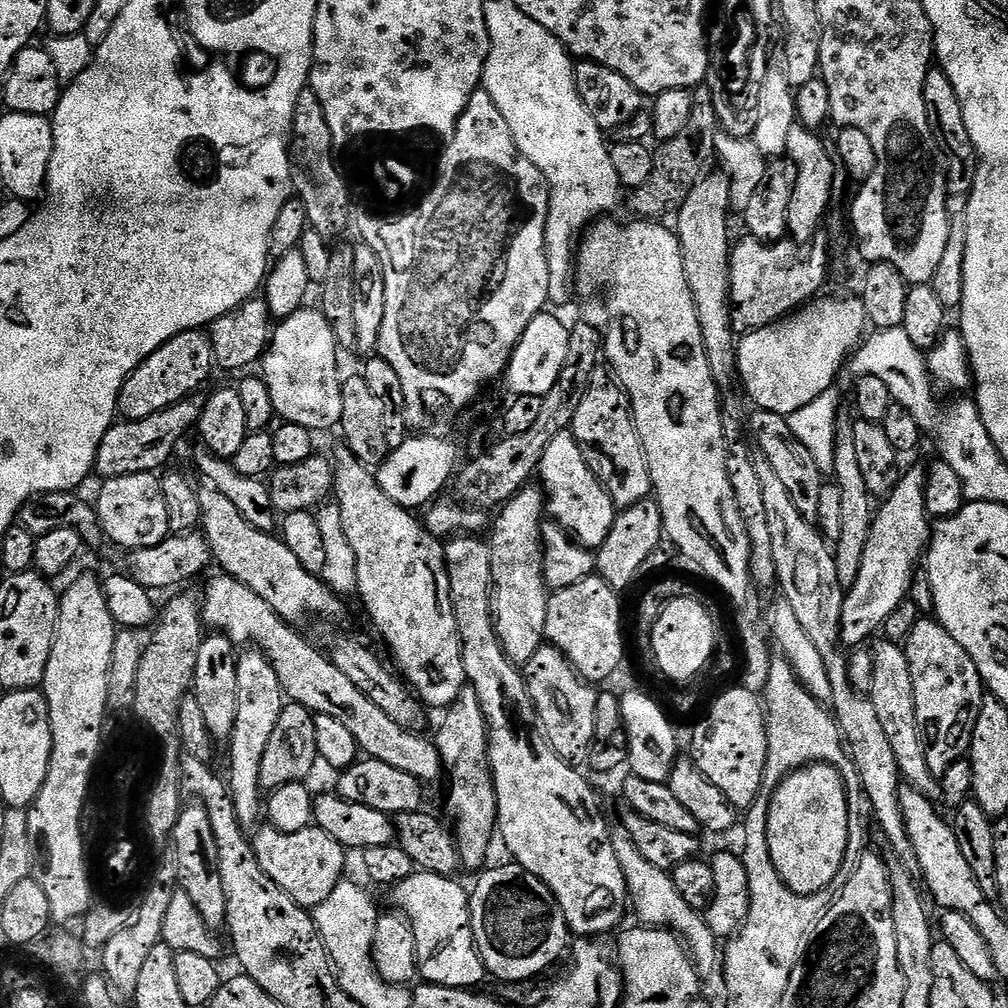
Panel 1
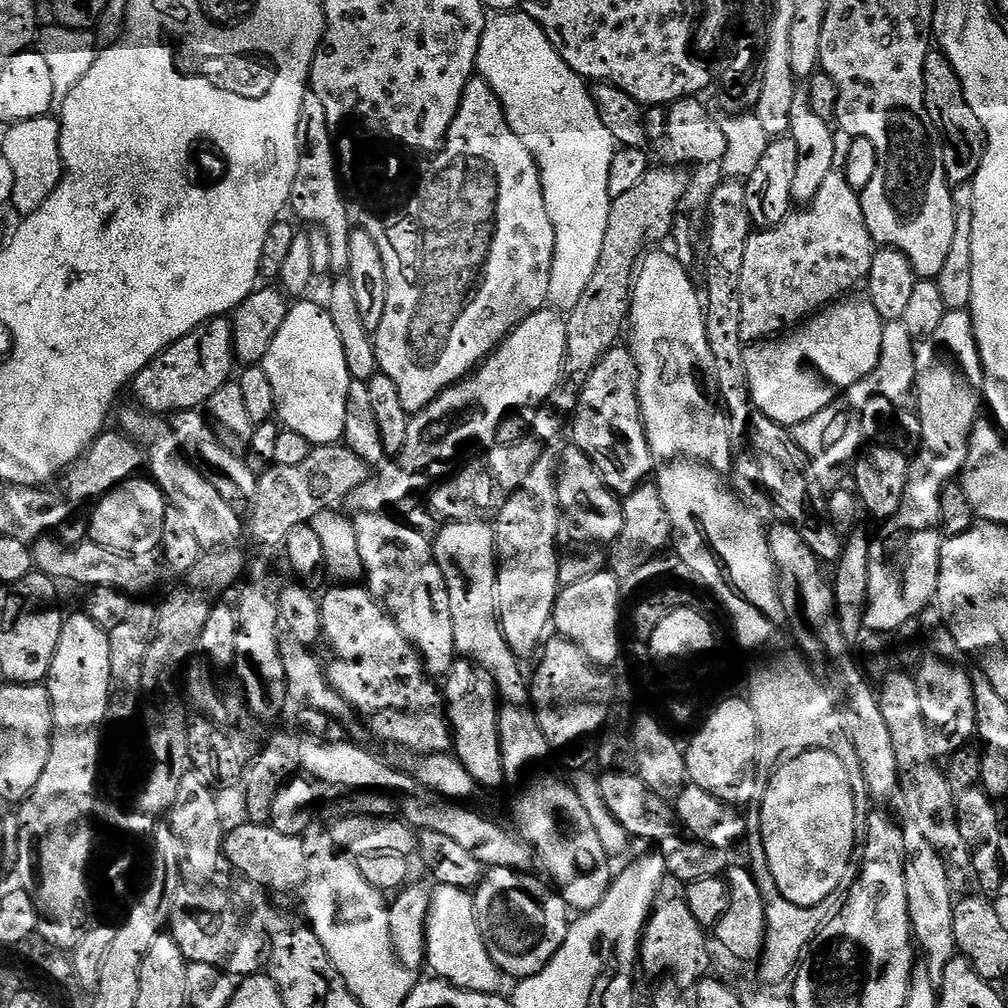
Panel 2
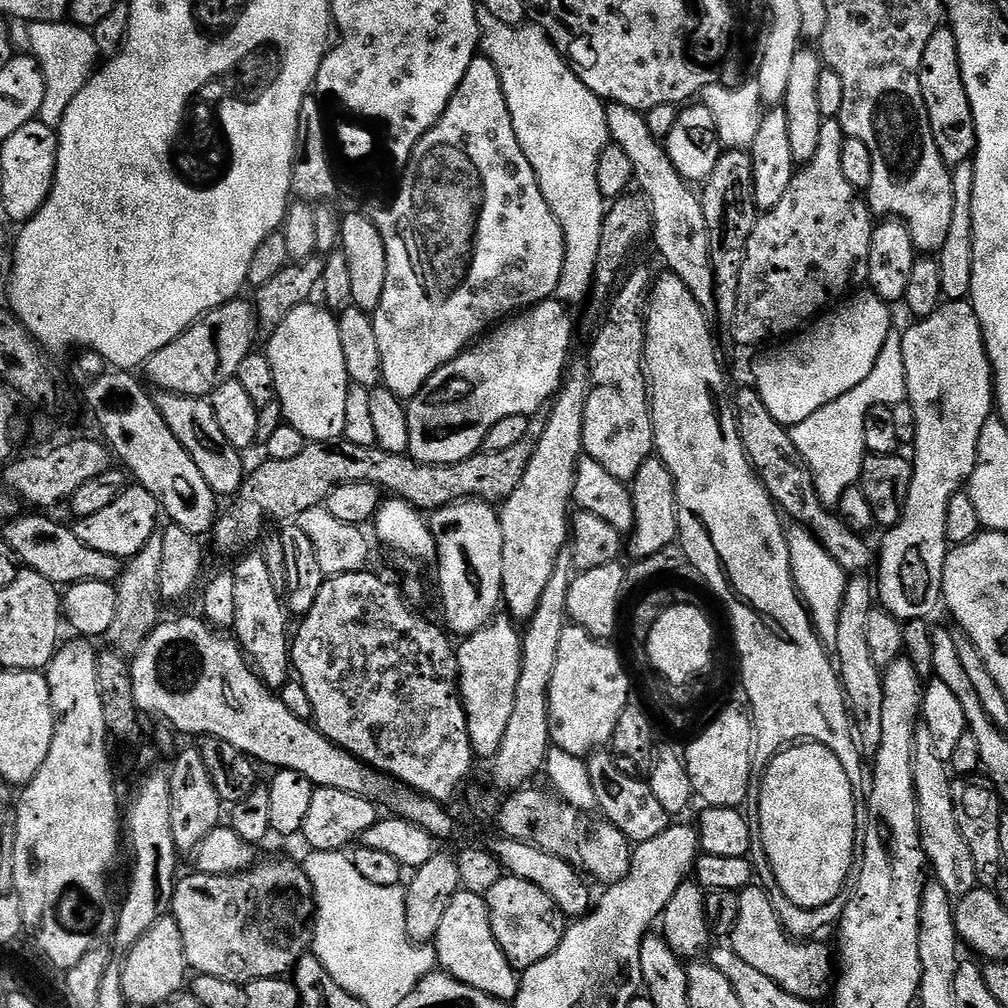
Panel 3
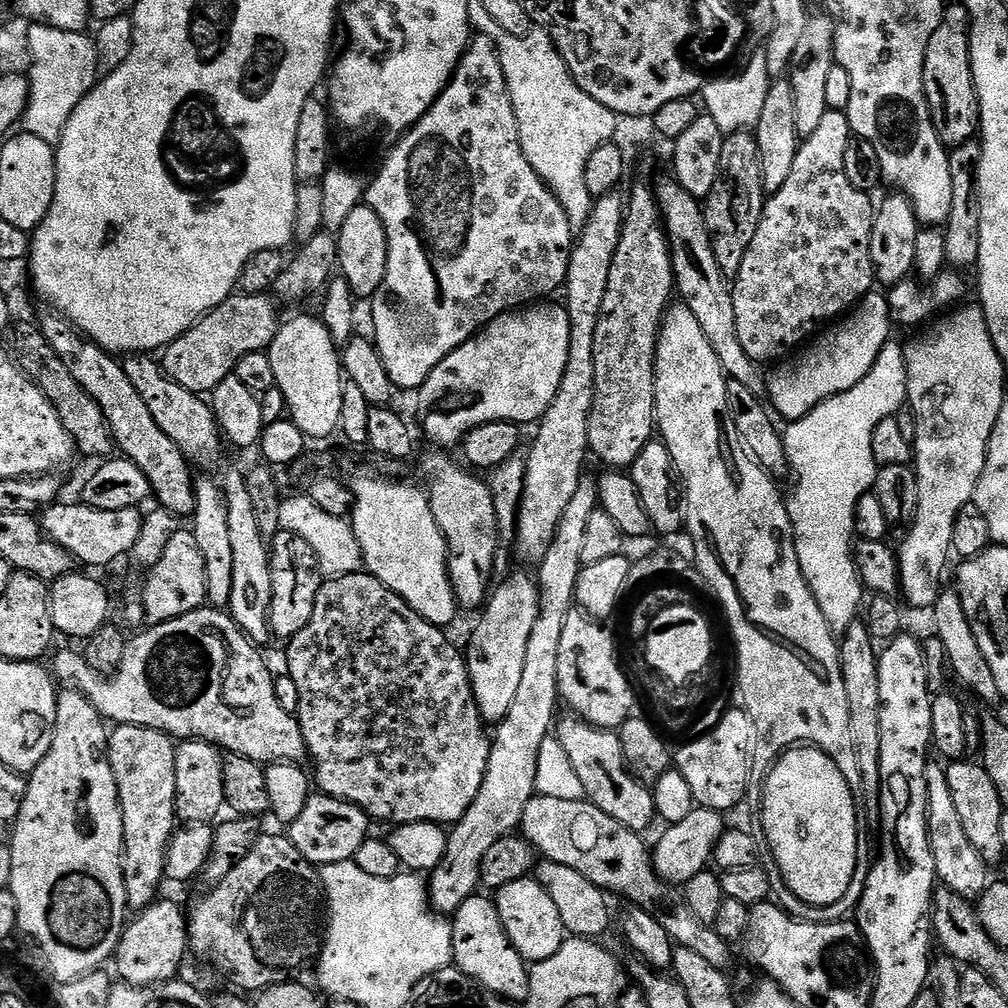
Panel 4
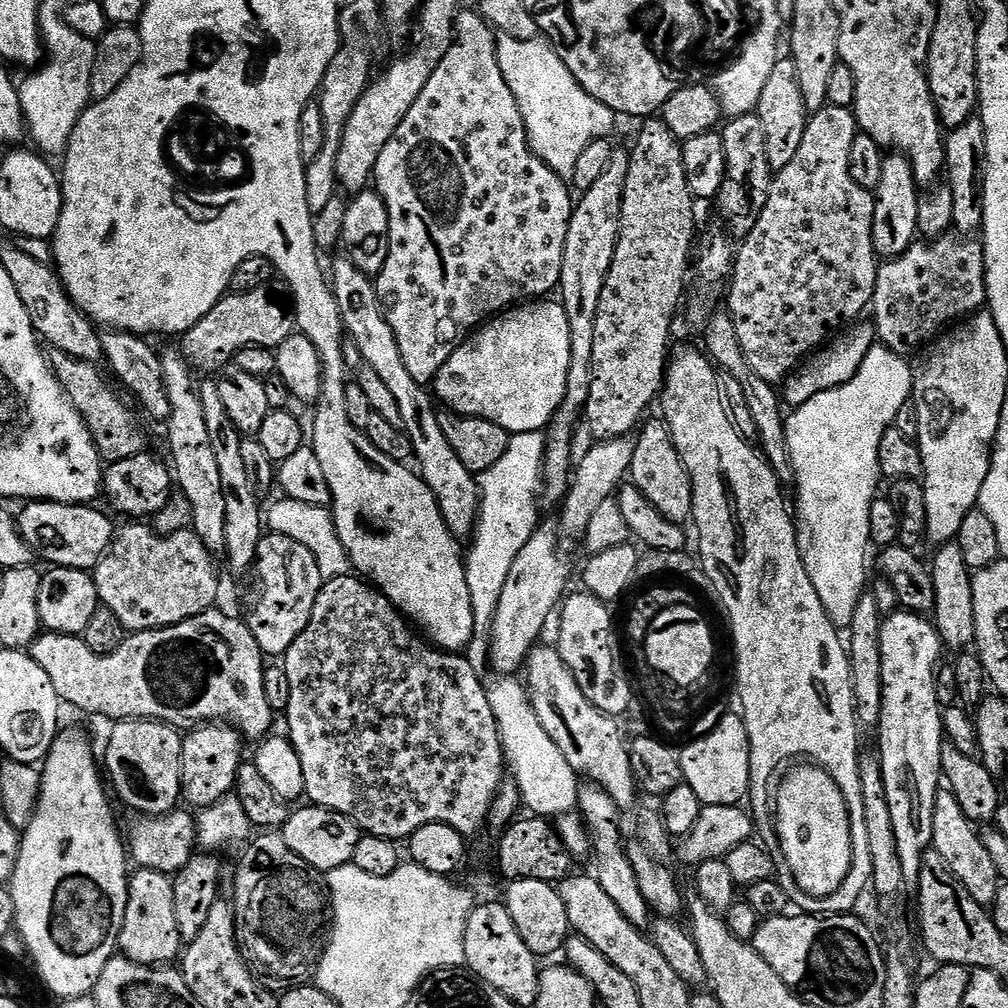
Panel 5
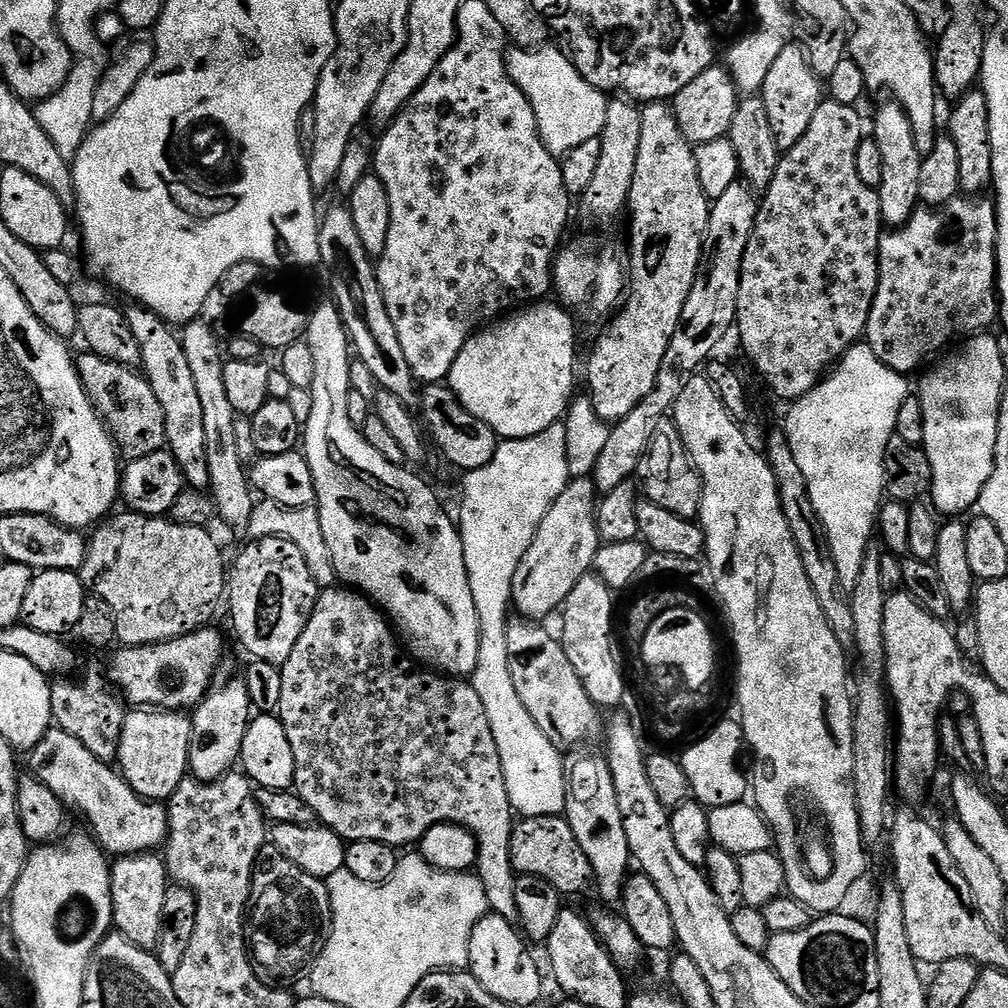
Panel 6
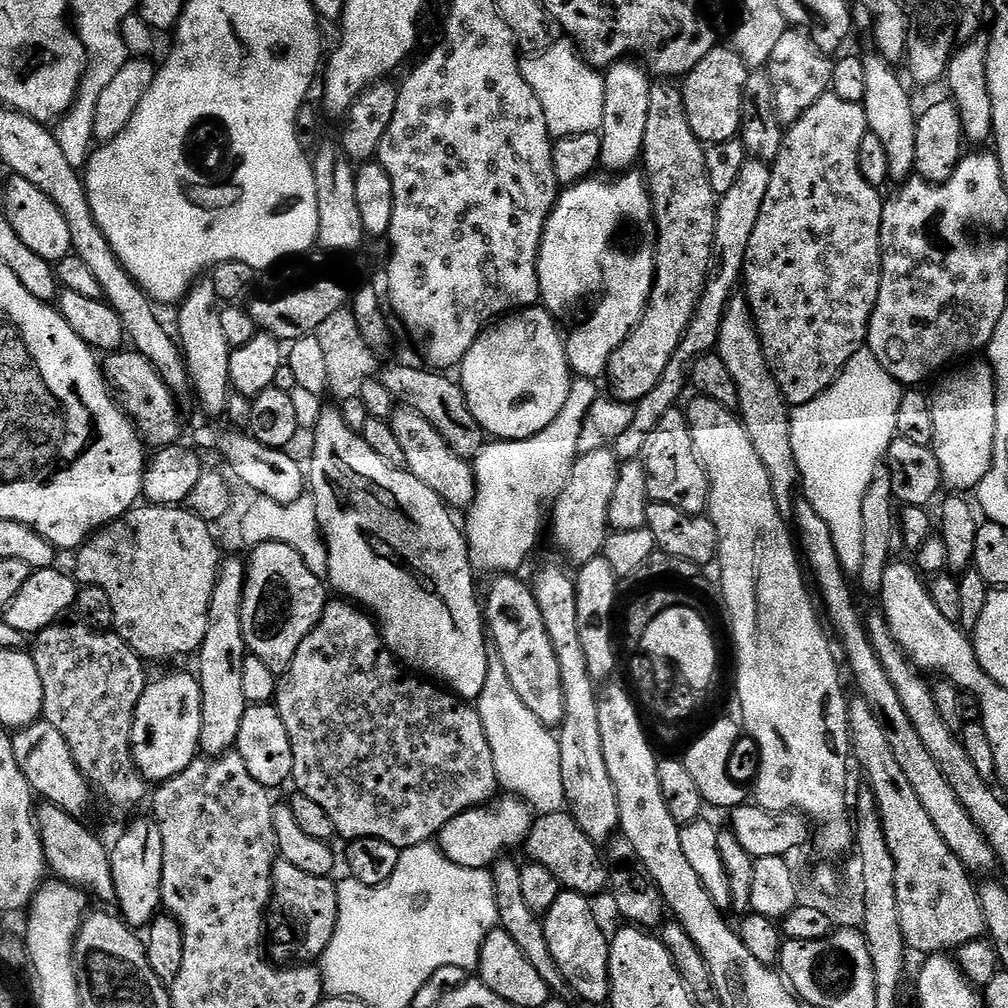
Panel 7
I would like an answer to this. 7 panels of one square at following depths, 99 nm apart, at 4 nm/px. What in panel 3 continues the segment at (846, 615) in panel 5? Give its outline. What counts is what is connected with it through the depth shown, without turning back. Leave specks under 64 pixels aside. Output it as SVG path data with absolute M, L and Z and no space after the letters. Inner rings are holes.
M893 330L886 338L881 353L878 354L877 364L865 381L842 394L834 402L822 406L821 410L810 414L806 422L791 425L792 441L816 479L820 501L829 506L839 505L844 491L859 481L862 462L867 451L865 422L869 410L878 407L879 404L888 404L890 400L888 396L904 398L907 394L907 376L903 366L903 338L899 331ZM792 526L787 529L787 534L786 546L790 550L790 570L796 589L800 591L800 598L804 601L818 638L825 648L835 649L838 642L838 610L842 610L842 598L846 594L849 573L844 572L842 566L830 558L830 554L826 554L824 547L807 528Z

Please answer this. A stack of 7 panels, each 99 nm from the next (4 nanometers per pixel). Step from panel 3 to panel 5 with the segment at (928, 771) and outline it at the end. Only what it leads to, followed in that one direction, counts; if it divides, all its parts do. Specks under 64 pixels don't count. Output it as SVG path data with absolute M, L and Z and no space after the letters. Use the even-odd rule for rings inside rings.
M941 790L936 794L931 851L937 852L950 874L954 874L954 878L958 878L962 886L966 886L974 902L991 906L1000 889L1002 877L998 874L998 866L994 866L990 853L986 850L977 825L966 818L966 814L962 814L962 806L958 806L958 798L954 798L951 790Z

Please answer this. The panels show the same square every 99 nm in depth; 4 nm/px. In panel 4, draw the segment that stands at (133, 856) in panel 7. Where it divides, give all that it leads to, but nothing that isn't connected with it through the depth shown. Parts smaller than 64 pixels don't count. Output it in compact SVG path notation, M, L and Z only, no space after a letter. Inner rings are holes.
M157 899L155 904L144 909L125 927L116 947L115 975L125 984L145 988L151 984L165 984L181 975L184 955L189 955L188 918L185 909L180 909L172 900Z

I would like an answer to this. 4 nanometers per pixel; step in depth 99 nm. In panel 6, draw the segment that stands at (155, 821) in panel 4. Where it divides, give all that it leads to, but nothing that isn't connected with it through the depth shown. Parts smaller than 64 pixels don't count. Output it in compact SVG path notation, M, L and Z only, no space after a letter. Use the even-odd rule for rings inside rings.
M132 710L125 715L118 768L127 784L148 800L167 801L189 775L192 721L180 710Z

